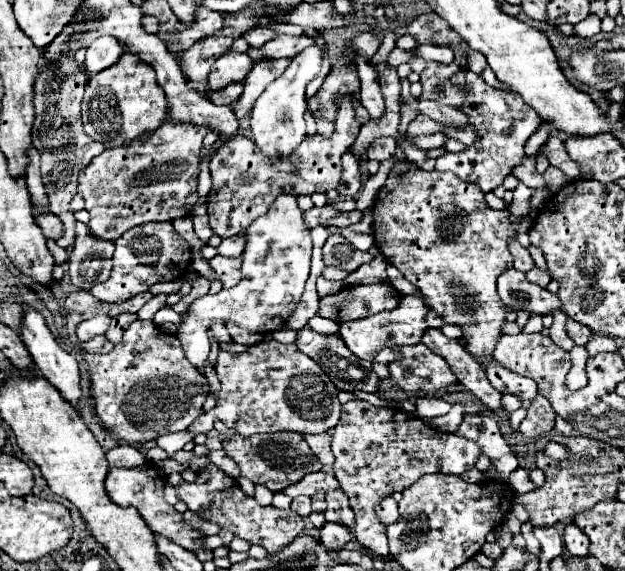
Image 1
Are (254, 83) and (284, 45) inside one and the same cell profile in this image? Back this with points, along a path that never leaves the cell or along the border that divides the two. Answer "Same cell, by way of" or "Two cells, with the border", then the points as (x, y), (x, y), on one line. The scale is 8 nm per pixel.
Two cells, with the border (254, 61), (262, 59), (263, 56), (268, 56), (269, 58), (274, 59), (291, 59)

